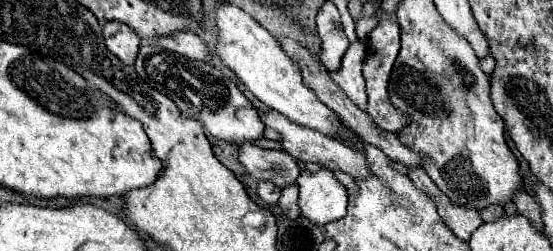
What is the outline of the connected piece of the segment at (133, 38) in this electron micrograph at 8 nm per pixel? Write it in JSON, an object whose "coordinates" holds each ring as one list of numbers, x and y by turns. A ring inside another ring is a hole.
{"coordinates":[[107,21,103,25,103,37,107,49,121,59,125,65,133,65,139,49,139,35,125,23,119,21]]}

